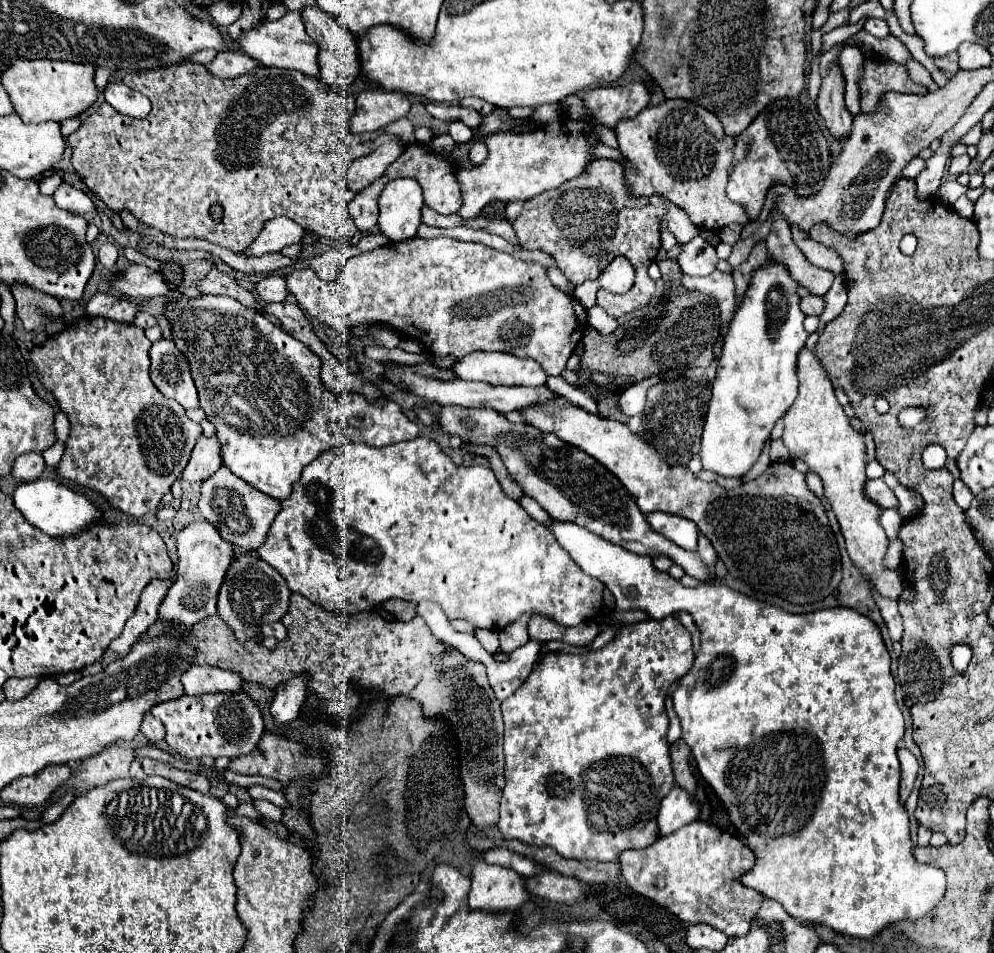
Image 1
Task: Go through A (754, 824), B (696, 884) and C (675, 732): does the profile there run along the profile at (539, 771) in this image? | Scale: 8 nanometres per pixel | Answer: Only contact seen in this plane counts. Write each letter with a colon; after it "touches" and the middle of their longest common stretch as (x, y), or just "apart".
A: touches (661, 619)
B: touches (636, 848)
C: touches (669, 721)

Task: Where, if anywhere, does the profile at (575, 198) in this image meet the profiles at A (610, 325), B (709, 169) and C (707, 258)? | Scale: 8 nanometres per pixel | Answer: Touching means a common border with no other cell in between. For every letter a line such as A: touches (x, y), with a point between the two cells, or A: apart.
A: touches (607, 311)
B: touches (663, 197)
C: touches (691, 238)

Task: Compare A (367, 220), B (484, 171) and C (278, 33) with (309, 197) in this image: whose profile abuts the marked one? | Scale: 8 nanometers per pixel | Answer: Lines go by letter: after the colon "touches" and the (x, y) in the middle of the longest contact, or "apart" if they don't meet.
A: touches (348, 203)
B: apart
C: touches (289, 69)

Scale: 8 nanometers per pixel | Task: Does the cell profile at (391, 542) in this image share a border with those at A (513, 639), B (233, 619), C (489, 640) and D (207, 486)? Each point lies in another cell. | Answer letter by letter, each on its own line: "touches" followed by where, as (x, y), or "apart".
A: touches (516, 619)
B: touches (275, 569)
C: touches (487, 629)
D: touches (270, 527)

